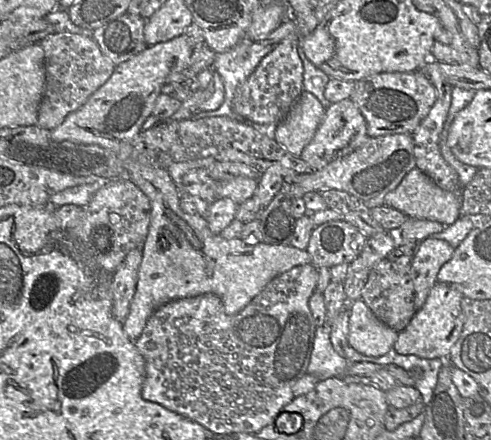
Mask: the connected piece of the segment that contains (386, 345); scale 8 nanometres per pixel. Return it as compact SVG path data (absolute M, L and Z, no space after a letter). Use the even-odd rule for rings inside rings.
M362 300L348 306L348 343L365 356L389 353L398 338L397 331L381 322Z

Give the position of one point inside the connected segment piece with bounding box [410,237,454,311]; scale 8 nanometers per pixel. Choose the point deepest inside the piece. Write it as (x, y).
(431, 254)

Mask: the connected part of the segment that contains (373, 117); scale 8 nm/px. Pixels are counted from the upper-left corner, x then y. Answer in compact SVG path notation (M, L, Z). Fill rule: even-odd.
M421 71L379 73L356 82L350 97L367 123L369 137L412 134L429 113L436 100L436 90Z

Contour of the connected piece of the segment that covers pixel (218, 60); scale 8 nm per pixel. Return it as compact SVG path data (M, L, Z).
M245 36L232 49L224 53L216 53L212 70L216 70L219 73L224 85L225 96L223 104L217 110L198 112L192 117L192 120L198 120L203 117L225 116L251 126L265 135L270 135L274 127L252 122L239 115L234 110L233 100L246 79L274 47L275 45L263 46Z

